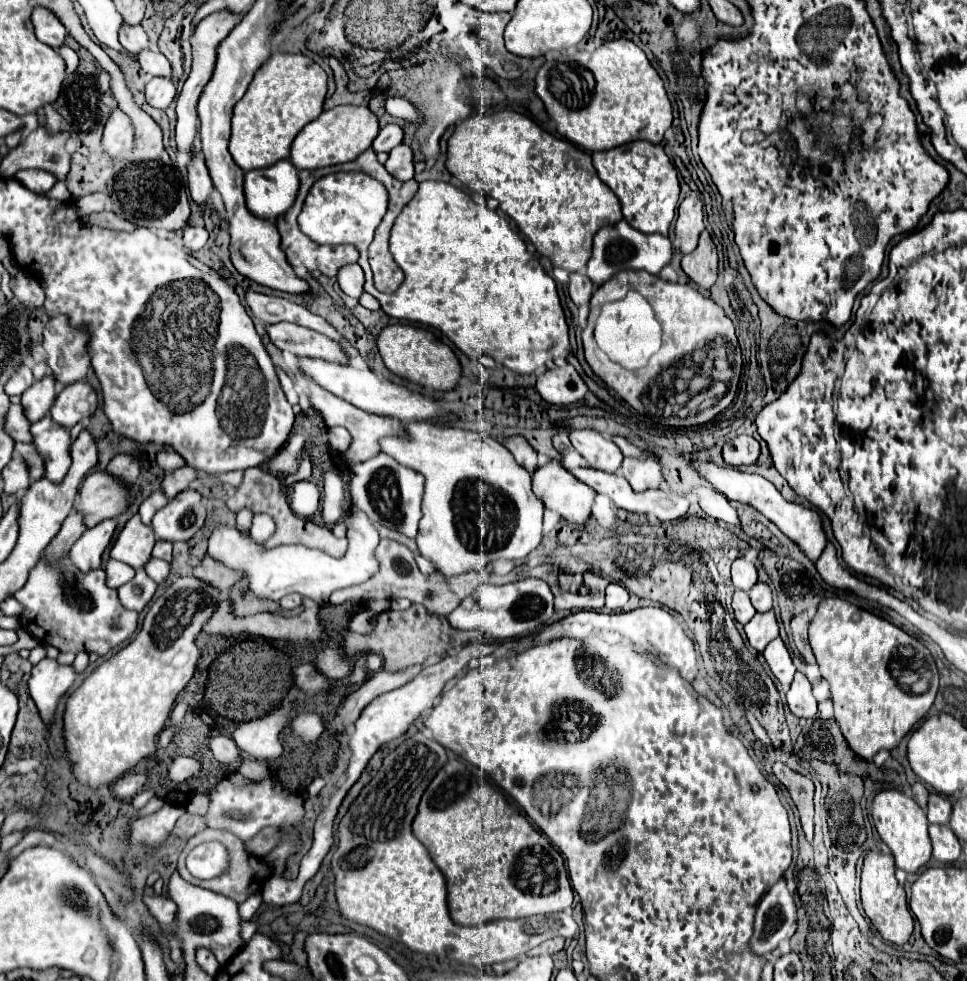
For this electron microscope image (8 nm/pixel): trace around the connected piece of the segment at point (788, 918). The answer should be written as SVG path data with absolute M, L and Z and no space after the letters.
M779 880L759 902L755 914L755 930L749 940L749 948L757 956L765 956L777 948L781 940L789 940L797 928L797 912L793 896Z

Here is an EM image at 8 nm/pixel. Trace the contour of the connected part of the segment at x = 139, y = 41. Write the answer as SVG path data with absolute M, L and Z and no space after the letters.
M129 24L121 26L121 44L135 54L151 48L145 30L141 26L129 26Z

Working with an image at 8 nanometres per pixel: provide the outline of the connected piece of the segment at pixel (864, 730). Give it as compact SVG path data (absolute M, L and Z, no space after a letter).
M821 600L809 624L809 644L821 676L831 684L835 720L851 750L865 760L871 760L879 750L897 748L935 700L939 674L931 652L895 624L847 600Z

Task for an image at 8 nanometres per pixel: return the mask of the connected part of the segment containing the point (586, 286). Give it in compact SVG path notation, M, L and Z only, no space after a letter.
M573 272L571 274L571 282L569 282L569 296L571 296L571 300L577 306L581 306L581 304L587 304L591 300L591 294L593 294L593 282L585 274Z

